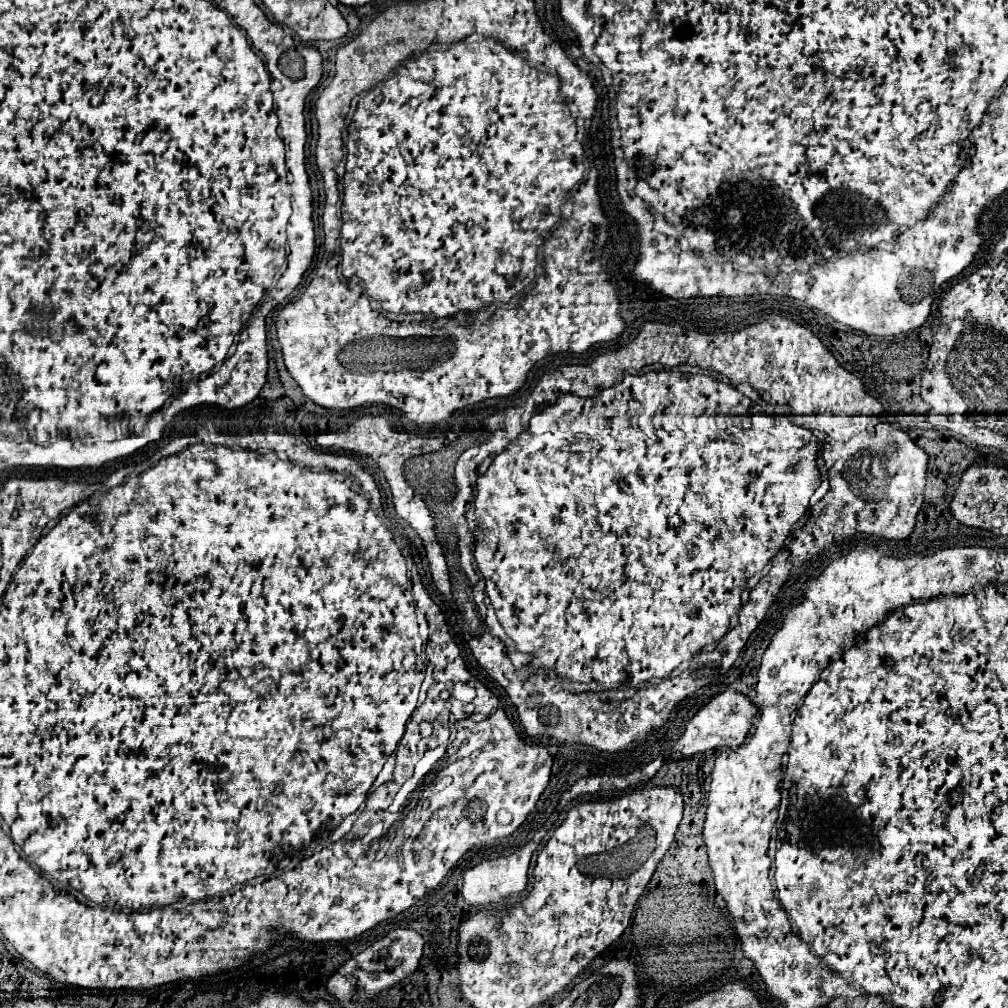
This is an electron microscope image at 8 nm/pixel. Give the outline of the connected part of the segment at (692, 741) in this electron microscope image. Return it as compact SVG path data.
M726 690L726 692L718 694L716 698L712 698L706 706L702 706L692 716L692 720L686 724L686 730L680 736L680 740L674 744L674 748L676 748L676 752L680 752L683 758L714 750L714 748L736 748L744 742L756 716L758 716L758 708L742 692Z

